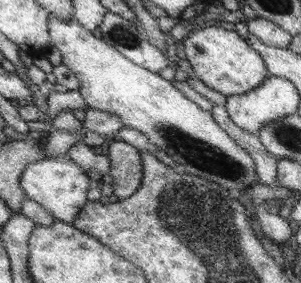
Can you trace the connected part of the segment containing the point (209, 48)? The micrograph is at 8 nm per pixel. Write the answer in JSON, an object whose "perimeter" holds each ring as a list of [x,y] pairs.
{"perimeter":[[[216,25],[195,29],[186,35],[183,44],[186,59],[193,68],[193,76],[226,97],[252,91],[267,78],[268,68],[265,68],[263,57],[252,46],[247,46],[247,42],[235,30],[227,32]]]}

